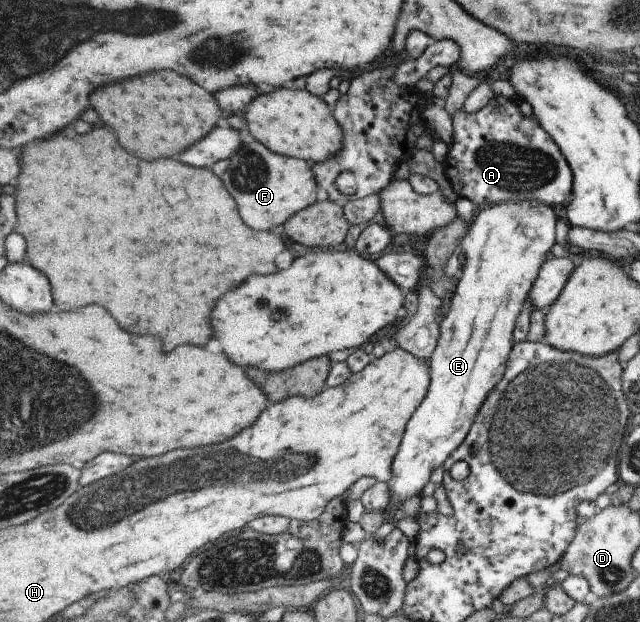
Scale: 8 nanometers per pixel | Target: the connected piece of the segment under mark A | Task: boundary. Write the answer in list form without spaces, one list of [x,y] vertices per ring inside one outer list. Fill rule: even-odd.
[[[495,95],[490,104],[480,112],[470,114],[463,108],[453,117],[454,143],[450,145],[450,158],[443,162],[446,176],[454,192],[468,198],[477,211],[510,201],[540,200],[561,209],[574,196],[574,170],[561,147],[542,128],[538,118],[522,114],[519,101],[514,96]]]

